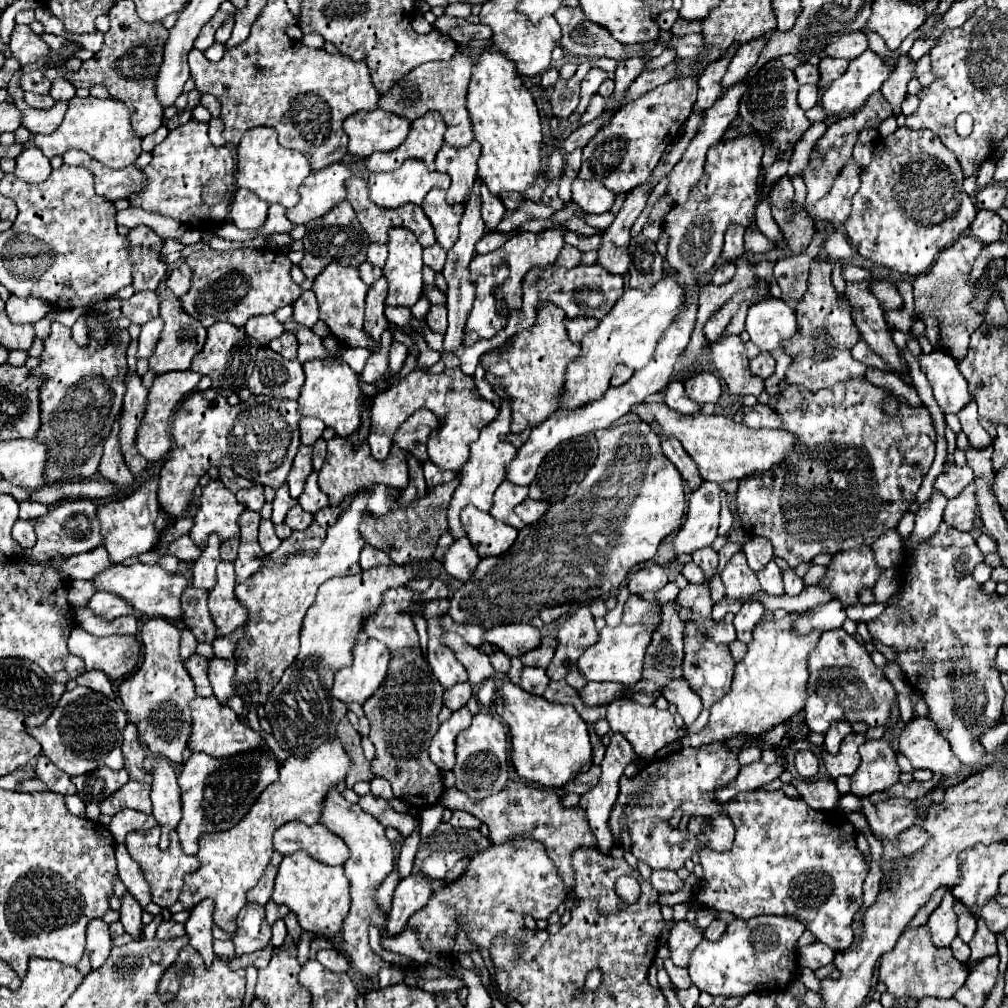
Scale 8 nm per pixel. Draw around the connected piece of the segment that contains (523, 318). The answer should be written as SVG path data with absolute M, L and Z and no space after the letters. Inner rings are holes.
M592 264L592 266L576 266L576 268L556 268L556 266L548 266L542 274L538 274L536 270L532 270L526 276L524 282L524 304L520 312L510 314L506 330L502 330L502 334L498 334L498 338L490 338L490 340L479 340L473 346L461 346L456 353L461 360L461 370L466 375L473 376L480 359L480 356L487 351L494 350L498 346L502 346L510 336L514 336L518 330L526 330L534 324L536 320L536 304L540 300L550 300L556 306L560 306L570 318L576 316L592 316L596 320L602 320L618 302L618 298L622 298L624 294L624 280L622 276L614 276L610 272L606 272L602 266ZM580 290L580 292L578 292ZM580 298L580 304L578 304Z

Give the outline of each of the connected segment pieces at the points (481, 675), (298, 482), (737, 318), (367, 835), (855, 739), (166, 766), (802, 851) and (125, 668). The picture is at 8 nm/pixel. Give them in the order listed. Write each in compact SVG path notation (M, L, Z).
M444 632L442 642L444 642L444 646L448 646L450 650L454 650L454 656L456 656L458 662L462 662L462 666L466 668L472 686L482 684L484 680L488 680L488 678L494 676L494 668L492 668L488 656L482 654L478 648L470 646L460 634Z
M300 446L292 470L288 474L288 486L290 486L290 496L298 498L308 474L312 472L312 446Z
M754 298L754 300L750 300L750 302L742 302L742 306L738 308L738 314L734 314L734 318L732 318L732 322L730 322L730 326L728 326L726 334L722 334L722 336L720 336L720 340L722 340L722 338L728 338L730 334L738 336L738 334L742 334L742 332L744 332L744 320L746 320L746 312L748 312L750 304L754 304L754 302L758 302L758 298Z
M336 788L328 790L326 802L322 806L322 818L318 822L322 822L330 832L338 834L350 850L350 858L344 862L344 870L346 870L346 878L350 880L350 886L352 886L352 908L350 908L348 918L344 920L344 930L342 930L344 948L342 948L342 952L350 958L352 966L362 976L376 978L380 968L386 962L370 950L368 924L376 924L378 928L382 928L386 922L386 916L378 908L374 894L376 894L378 886L382 884L382 878L386 878L394 870L396 862L394 862L392 842L388 842L388 838L384 834L384 826L380 826L380 822L376 818L372 818L372 814L366 814L358 804L346 802Z
M848 734L844 740L842 740L842 746L840 746L840 754L830 754L830 752L824 752L822 754L822 762L824 762L824 768L826 772L832 776L832 778L838 778L838 776L852 776L854 770L858 768L860 764L860 754L858 754L858 746L866 742L862 734Z
M150 754L144 760L144 768L154 776L152 782L152 804L162 838L160 838L160 850L168 846L168 834L178 826L182 818L182 806L180 806L180 786L176 782L176 772L172 764L164 756Z
M782 790L736 794L726 802L726 816L730 816L736 828L736 838L728 852L714 852L710 848L698 852L704 872L694 888L696 906L716 912L732 912L736 918L744 920L762 914L790 916L800 920L818 942L838 952L846 950L854 940L852 920L862 908L862 882L868 874L868 866L856 848L856 828L852 822L830 810L814 810L804 800L790 798Z
M74 626L68 648L82 656L86 670L102 670L112 682L134 672L140 664L140 642L132 636L92 636L84 628Z

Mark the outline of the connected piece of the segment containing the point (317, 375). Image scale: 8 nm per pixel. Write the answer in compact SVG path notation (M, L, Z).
M340 358L332 360L308 360L304 364L306 382L298 396L298 412L302 416L316 416L320 418L328 428L332 428L338 436L350 436L358 432L360 418L366 412L362 406L362 390L358 374Z

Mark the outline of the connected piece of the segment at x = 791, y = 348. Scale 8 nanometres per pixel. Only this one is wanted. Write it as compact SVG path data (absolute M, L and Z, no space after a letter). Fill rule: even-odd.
M814 260L810 264L808 290L796 306L798 332L794 334L794 338L790 338L790 342L784 342L782 346L784 352L792 356L792 364L786 372L786 382L806 386L808 390L830 388L840 380L864 378L868 370L866 364L854 360L850 354L854 342L862 340L862 334L858 334L858 328L850 316L848 300L834 290L830 272L832 266L828 260Z

